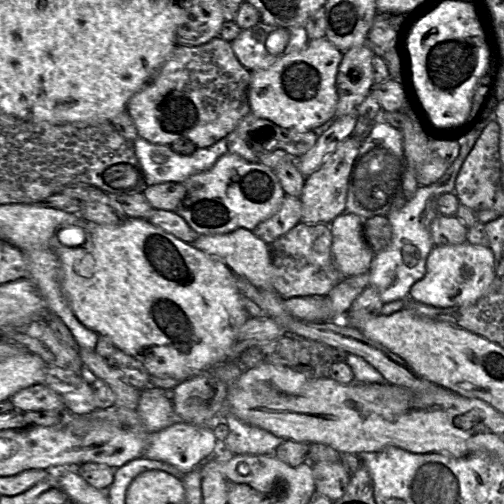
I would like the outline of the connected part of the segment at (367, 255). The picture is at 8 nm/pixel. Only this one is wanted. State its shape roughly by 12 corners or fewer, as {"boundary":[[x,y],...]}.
{"boundary":[[355,214],[330,223],[343,277],[367,273],[374,253]]}

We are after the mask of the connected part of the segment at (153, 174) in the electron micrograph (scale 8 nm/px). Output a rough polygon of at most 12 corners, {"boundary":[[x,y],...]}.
{"boundary":[[139,136],[133,142],[147,187],[183,183],[228,152],[225,138],[190,155]]}

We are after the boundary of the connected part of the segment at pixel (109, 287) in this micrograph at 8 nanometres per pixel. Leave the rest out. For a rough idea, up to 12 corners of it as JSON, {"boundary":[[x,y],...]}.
{"boundary":[[143,218],[58,246],[77,319],[184,381],[231,360],[234,272]]}

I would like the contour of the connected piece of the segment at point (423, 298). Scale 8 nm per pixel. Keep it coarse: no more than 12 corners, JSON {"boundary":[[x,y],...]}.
{"boundary":[[433,246],[409,299],[471,304],[496,265],[489,247]]}

